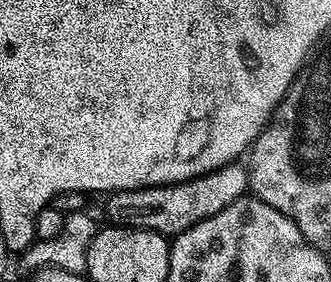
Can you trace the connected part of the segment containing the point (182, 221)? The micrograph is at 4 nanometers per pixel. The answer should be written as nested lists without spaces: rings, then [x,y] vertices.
[[[229,164],[220,166],[216,170],[211,170],[205,174],[200,174],[197,178],[187,178],[184,182],[171,182],[169,186],[143,186],[137,190],[117,190],[107,195],[108,203],[104,210],[108,213],[107,221],[114,226],[133,226],[139,230],[153,230],[165,236],[175,236],[186,232],[194,224],[222,212],[234,200],[245,197],[249,193],[247,169],[240,164]]]

